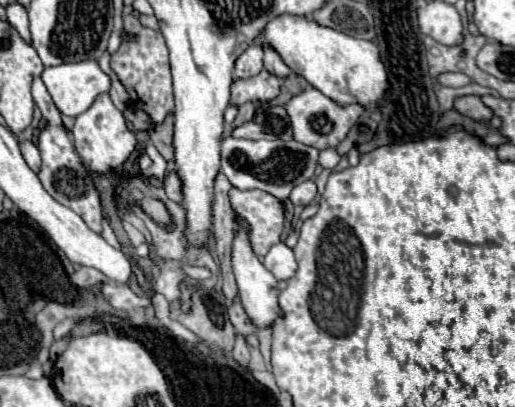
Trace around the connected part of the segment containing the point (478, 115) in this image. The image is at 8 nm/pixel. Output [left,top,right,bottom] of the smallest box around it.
[456,96,492,122]

